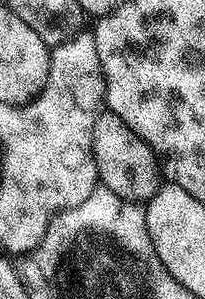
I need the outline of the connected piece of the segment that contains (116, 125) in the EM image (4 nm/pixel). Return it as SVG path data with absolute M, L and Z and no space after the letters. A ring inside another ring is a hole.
M103 110L96 117L96 125L92 125L90 155L98 170L98 183L112 189L116 197L130 203L145 204L158 191L160 164L154 150L110 111Z

